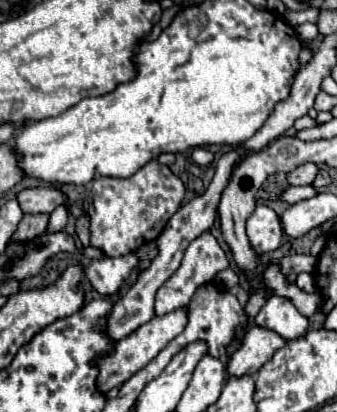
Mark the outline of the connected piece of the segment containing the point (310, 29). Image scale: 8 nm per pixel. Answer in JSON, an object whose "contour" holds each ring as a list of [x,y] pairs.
{"contour":[[[304,23],[296,31],[298,31],[298,35],[300,35],[302,41],[312,41],[314,37],[318,37],[318,27],[314,23]]]}

